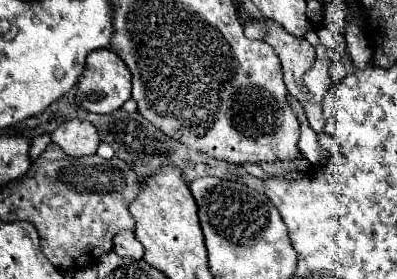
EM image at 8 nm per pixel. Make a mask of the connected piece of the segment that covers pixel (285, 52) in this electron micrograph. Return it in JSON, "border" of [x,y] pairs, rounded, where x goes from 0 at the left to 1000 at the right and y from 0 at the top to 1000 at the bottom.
{"border":[[[668,75],[668,90],[678,111],[673,154],[693,176],[693,190],[708,211],[713,290],[728,319],[728,341],[738,341],[763,376],[768,362],[783,355],[763,305],[763,276],[768,276],[773,247],[783,247],[798,211],[793,168],[783,154],[773,154],[768,140],[728,125],[713,97],[693,90],[693,75]]]}

